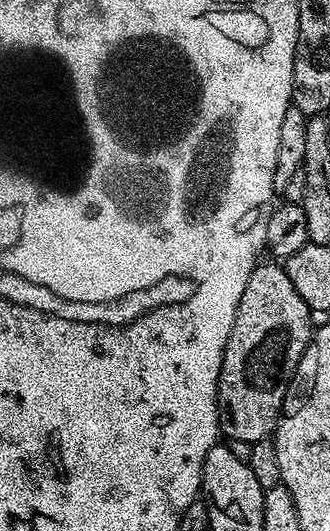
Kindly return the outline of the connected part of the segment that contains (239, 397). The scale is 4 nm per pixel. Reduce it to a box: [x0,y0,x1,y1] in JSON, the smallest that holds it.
[219,260,313,442]

